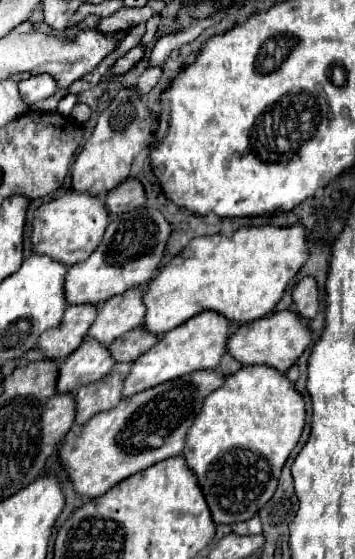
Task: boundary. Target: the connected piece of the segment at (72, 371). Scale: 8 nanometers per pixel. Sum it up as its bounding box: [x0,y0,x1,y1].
[57,338,115,392]

